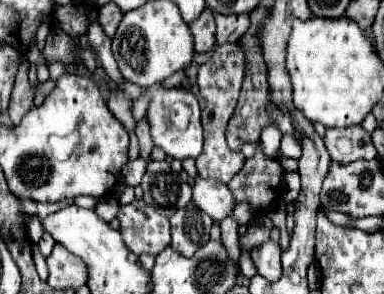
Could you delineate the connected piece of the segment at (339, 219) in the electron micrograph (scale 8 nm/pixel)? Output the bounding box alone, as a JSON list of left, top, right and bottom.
[320,207,354,226]

